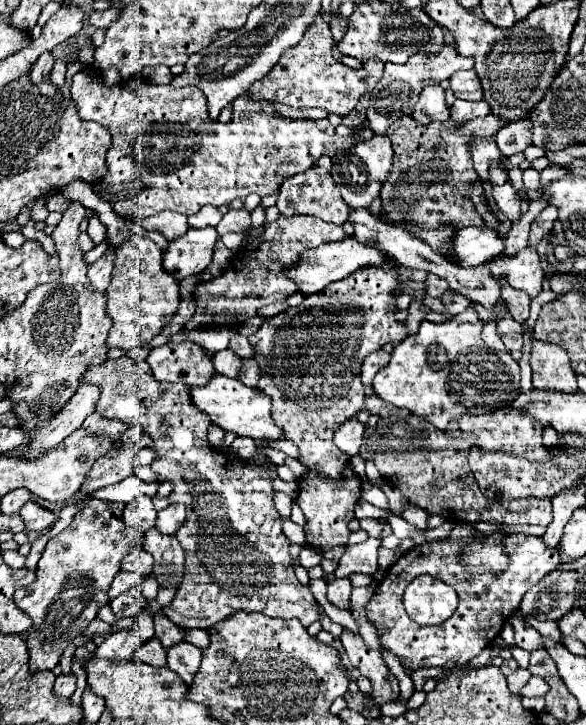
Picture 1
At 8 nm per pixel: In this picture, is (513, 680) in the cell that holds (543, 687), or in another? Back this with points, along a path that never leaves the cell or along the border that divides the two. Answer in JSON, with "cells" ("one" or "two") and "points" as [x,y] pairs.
{"cells":"two","points":[[521,695],[521,690],[524,688],[524,685],[526,685],[526,683],[531,679],[531,676]]}

